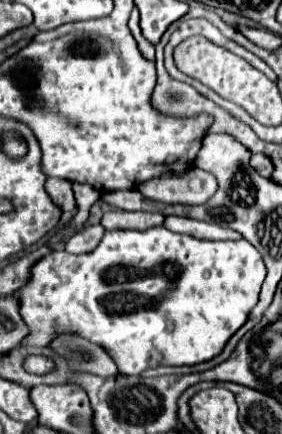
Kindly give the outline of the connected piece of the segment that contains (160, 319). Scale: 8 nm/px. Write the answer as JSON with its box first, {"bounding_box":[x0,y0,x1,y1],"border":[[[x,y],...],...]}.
{"bounding_box":[16,227,266,375],"border":[[[152,227],[146,231],[122,231],[122,229],[106,231],[100,245],[90,253],[72,255],[68,251],[54,251],[54,253],[42,257],[32,267],[30,281],[22,289],[16,291],[18,299],[20,299],[20,313],[22,313],[24,321],[30,325],[30,335],[22,341],[22,345],[40,345],[42,347],[42,345],[48,345],[58,333],[72,331],[72,333],[88,337],[94,343],[108,349],[112,353],[114,361],[118,363],[118,369],[122,375],[140,375],[142,371],[152,369],[152,367],[160,367],[160,365],[204,363],[204,361],[210,361],[212,357],[216,357],[224,349],[228,339],[246,323],[252,307],[258,301],[258,293],[260,293],[260,285],[262,285],[264,277],[266,277],[266,267],[264,267],[262,255],[246,239],[240,239],[240,241],[200,241],[200,239],[190,237],[190,235],[172,233],[166,227]]]}

